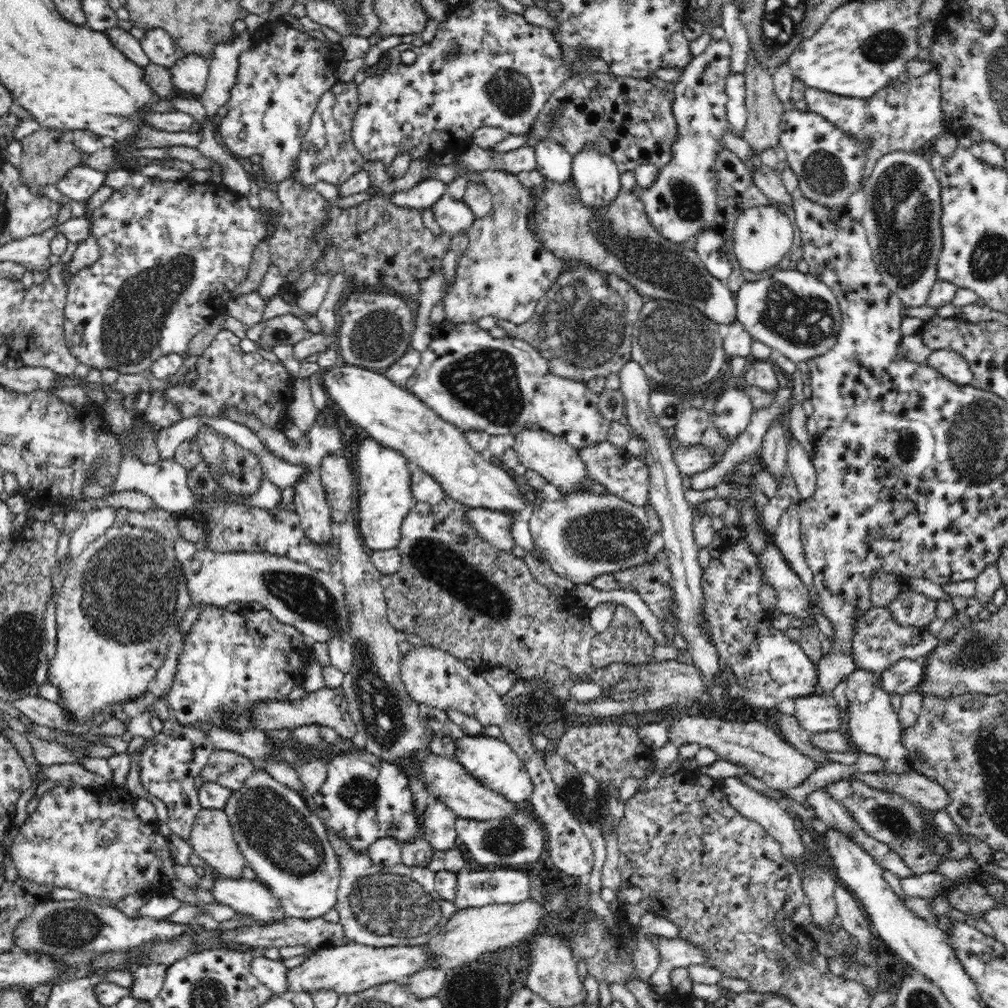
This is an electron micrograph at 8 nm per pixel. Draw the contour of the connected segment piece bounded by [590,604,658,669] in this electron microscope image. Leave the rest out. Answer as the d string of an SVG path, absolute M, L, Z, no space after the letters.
M617 605L608 629L596 634L591 642L594 668L601 669L612 663L635 666L647 662L658 643L640 624L632 611Z

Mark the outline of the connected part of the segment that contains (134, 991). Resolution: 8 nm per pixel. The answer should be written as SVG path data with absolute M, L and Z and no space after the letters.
M162 964L135 969L132 972L134 981L128 988L130 996L141 1001L154 1000L165 982L166 972L167 967Z

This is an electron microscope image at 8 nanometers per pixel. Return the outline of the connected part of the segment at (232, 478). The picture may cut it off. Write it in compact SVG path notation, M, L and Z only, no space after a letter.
M200 425L195 438L201 453L202 464L209 466L213 470L212 475L216 477L218 485L228 493L228 495L249 497L261 488L265 482L264 472L256 455L240 447L232 438L225 435L216 434L211 427Z

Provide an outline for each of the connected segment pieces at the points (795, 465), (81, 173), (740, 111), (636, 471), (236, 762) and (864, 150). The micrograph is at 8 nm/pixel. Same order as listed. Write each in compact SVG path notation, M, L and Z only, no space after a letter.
M790 435L788 440L787 471L795 481L801 502L808 502L816 492L816 474L814 465L806 450Z
M80 164L68 169L55 187L66 198L84 202L104 184L104 178L105 172Z
M730 74L726 80L727 119L733 128L733 134L743 136L747 123L745 103L745 77L743 74Z
M602 442L598 446L590 446L579 451L579 456L586 469L588 477L604 485L608 492L621 500L626 500L636 507L647 507L649 494L649 467L641 458L633 456L625 448L614 447L610 442Z
M216 749L203 768L206 781L215 782L232 792L240 790L245 780L255 771L250 759L237 752Z
M795 108L783 111L779 130L779 143L787 154L784 165L790 167L796 173L802 195L808 197L810 201L832 210L834 215L845 213L845 204L848 202L850 195L856 190L865 188L863 172L868 158L868 151L873 142L859 140L855 136L846 134L817 112L802 111Z

